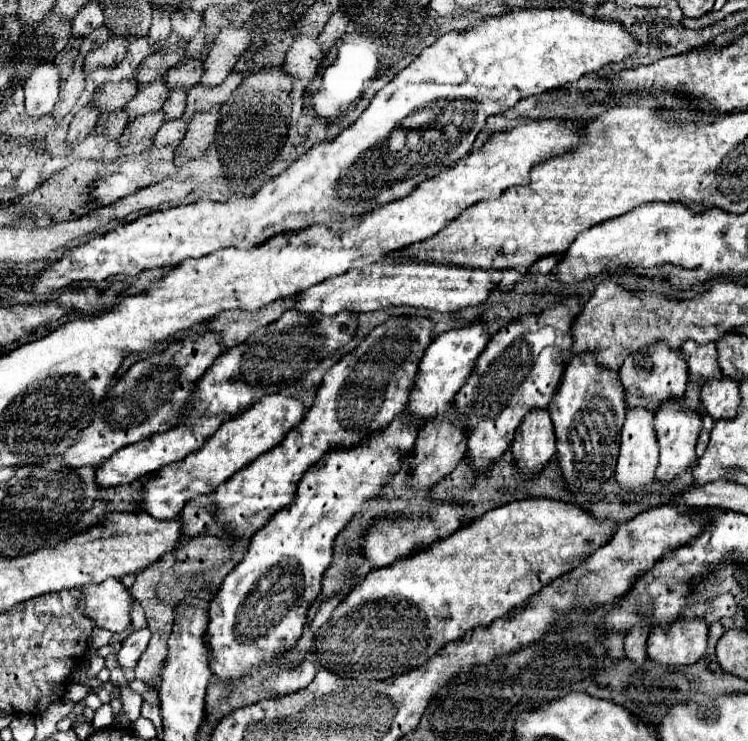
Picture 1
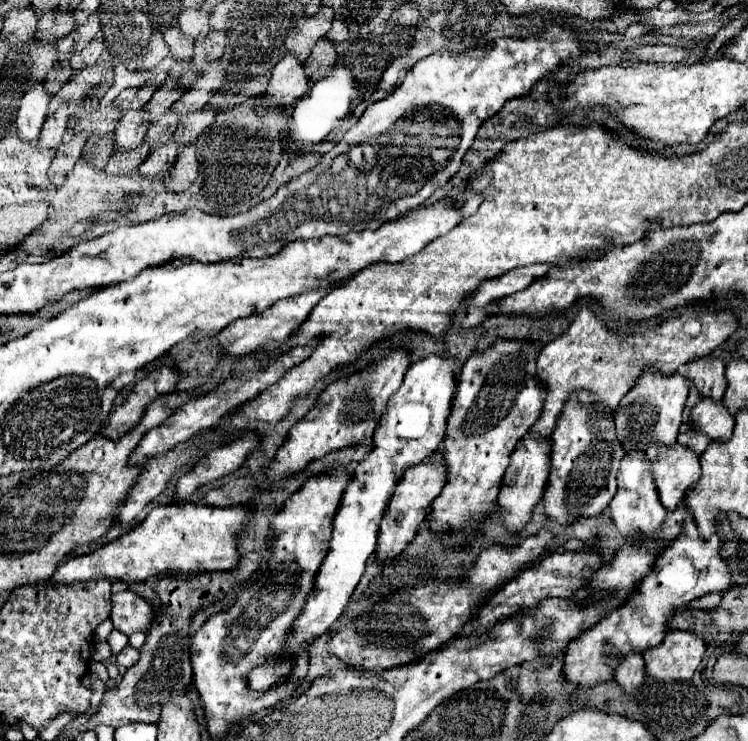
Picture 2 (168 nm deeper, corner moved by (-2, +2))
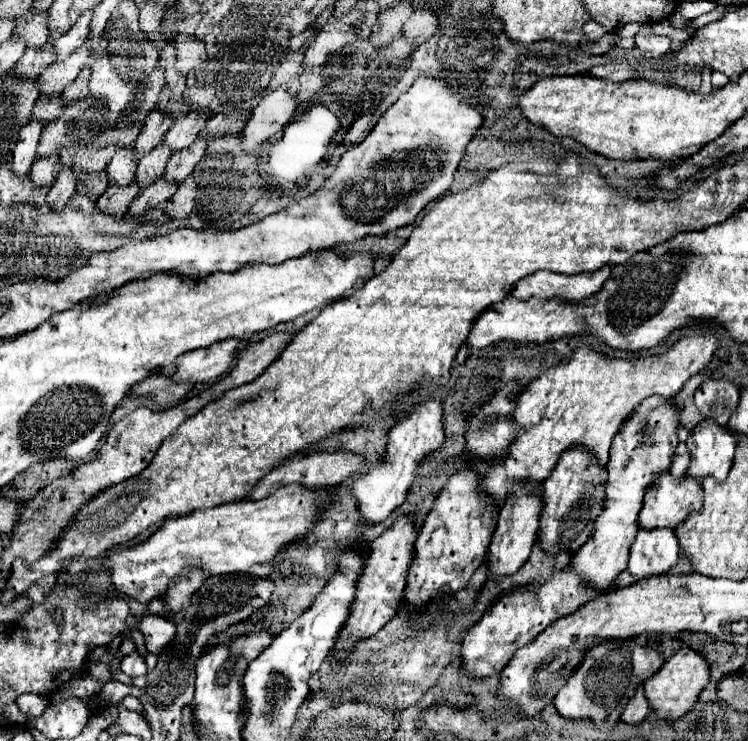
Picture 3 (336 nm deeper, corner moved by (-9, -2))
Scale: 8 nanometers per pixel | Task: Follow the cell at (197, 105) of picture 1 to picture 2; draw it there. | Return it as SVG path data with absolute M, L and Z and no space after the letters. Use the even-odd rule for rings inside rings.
M202 108L202 112L194 112L192 116L186 116L184 120L180 120L176 132L174 132L174 140L180 144L180 146L188 146L188 144L194 144L198 140L198 136L214 124L214 118L216 118L216 112Z

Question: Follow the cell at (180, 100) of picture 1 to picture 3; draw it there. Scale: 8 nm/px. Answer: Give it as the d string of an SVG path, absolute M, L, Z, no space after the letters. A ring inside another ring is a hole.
M157 144L149 154L145 154L139 164L137 164L137 174L135 174L135 180L141 184L141 190L145 186L149 186L151 182L155 182L161 174L163 174L163 168L167 166L167 160L171 158L171 150L165 148L165 144Z

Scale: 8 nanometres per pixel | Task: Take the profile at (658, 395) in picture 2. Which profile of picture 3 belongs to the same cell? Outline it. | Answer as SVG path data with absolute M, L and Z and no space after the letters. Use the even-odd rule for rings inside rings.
M651 396L647 400L643 400L637 410L629 416L629 420L625 420L625 424L621 426L619 432L619 440L615 440L615 444L611 446L611 458L607 462L607 470L609 470L609 478L607 478L607 492L605 492L605 506L603 512L597 516L595 520L595 530L593 536L571 556L571 562L561 568L561 570L553 570L551 576L547 578L535 578L525 586L513 588L505 594L501 594L483 614L483 618L471 626L463 638L463 648L461 648L461 656L463 656L463 666L469 674L477 676L477 678L485 678L491 676L495 672L501 672L507 662L513 658L515 650L529 644L539 632L543 632L551 622L555 622L557 618L563 618L571 612L575 612L577 608L581 608L585 602L589 602L591 598L597 598L601 592L607 592L615 578L627 568L627 560L629 560L629 546L635 540L635 534L639 530L637 524L637 516L643 508L643 494L645 488L649 488L651 484L655 484L657 474L659 472L667 472L673 460L673 452L679 444L677 440L677 430L681 426L681 408L675 404L675 400L663 400L659 396Z

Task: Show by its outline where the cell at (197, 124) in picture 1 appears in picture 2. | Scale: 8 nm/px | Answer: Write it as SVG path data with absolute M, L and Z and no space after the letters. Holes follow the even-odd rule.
M196 146L182 148L178 152L176 164L168 172L166 190L170 192L186 192L198 178L198 160L196 160Z

